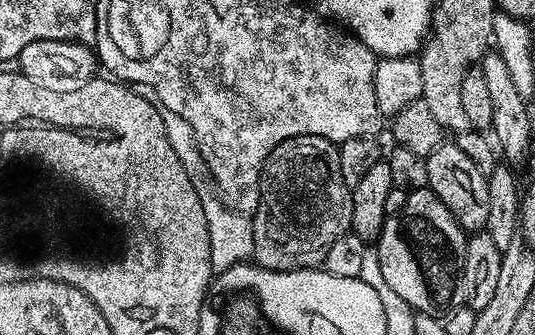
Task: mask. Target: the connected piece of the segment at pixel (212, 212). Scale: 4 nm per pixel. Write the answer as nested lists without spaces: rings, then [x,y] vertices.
[[[173,114],[163,115],[162,121],[164,130],[172,142],[172,150],[176,150],[194,187],[196,200],[200,205],[201,219],[208,220],[208,242],[212,250],[211,273],[217,274],[224,270],[232,270],[232,266],[247,263],[254,254],[254,225],[251,217],[245,212],[233,212],[218,195],[214,181],[207,173],[206,163],[202,161],[198,144],[194,141],[192,126],[188,126],[188,122],[184,122],[184,118]]]

